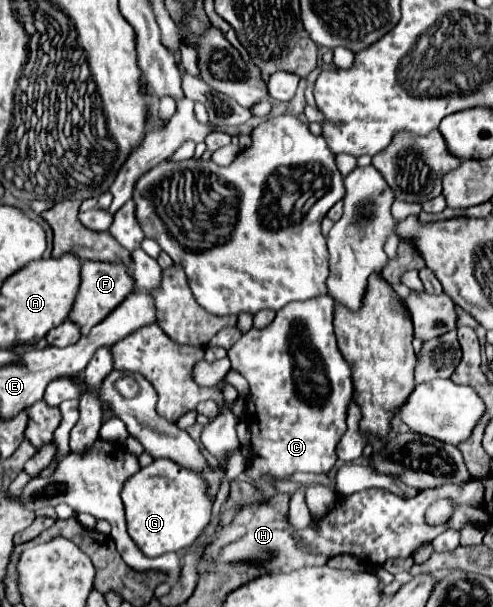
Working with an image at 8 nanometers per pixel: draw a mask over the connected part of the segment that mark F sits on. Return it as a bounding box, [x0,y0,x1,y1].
[70,262,134,334]

